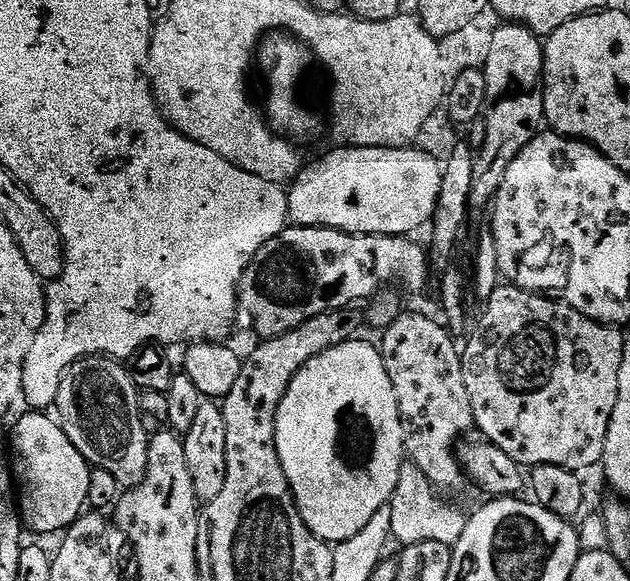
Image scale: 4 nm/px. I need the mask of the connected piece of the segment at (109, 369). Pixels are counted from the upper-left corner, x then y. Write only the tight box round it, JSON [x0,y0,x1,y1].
[55,356,150,490]

